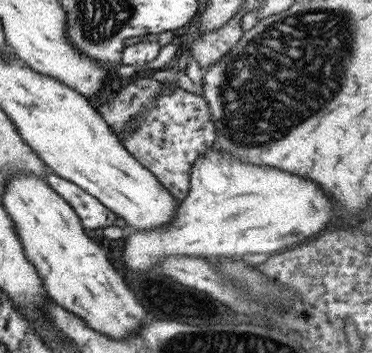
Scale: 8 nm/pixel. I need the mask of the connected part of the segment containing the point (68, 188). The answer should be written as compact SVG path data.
M51 172L46 175L45 181L51 190L71 206L84 228L97 229L114 223L116 216L109 209L105 209L97 199L71 181L63 180Z

